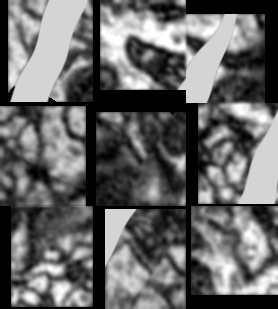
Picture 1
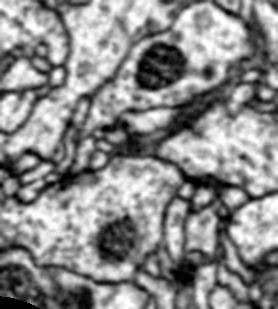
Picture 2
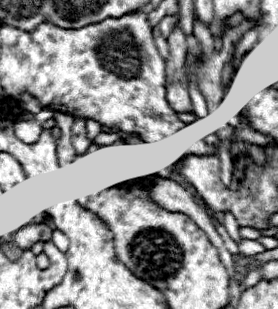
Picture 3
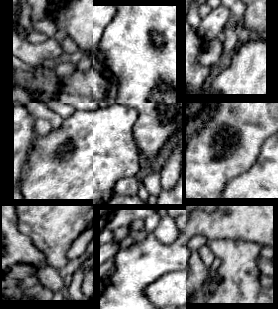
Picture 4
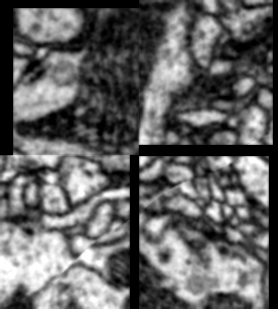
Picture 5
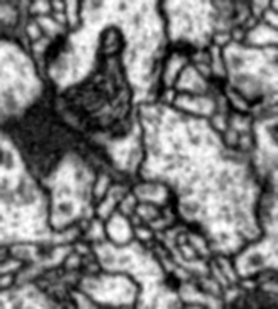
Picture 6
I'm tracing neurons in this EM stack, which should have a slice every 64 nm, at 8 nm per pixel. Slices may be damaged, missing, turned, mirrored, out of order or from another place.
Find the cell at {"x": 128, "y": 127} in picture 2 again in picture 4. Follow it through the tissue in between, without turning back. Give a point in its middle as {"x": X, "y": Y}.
{"x": 170, "y": 177}

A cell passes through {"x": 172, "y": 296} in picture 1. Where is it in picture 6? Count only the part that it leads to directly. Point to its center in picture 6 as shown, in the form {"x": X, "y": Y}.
{"x": 158, "y": 193}

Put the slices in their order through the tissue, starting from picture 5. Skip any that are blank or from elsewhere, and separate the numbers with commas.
5, 1, 6, 4, 2, 3

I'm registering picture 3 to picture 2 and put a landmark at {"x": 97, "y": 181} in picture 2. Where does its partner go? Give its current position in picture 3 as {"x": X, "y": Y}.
{"x": 93, "y": 107}

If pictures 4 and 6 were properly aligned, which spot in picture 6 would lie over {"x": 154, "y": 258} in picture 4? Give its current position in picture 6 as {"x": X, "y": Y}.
{"x": 132, "y": 257}

